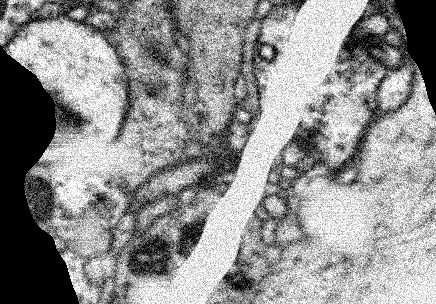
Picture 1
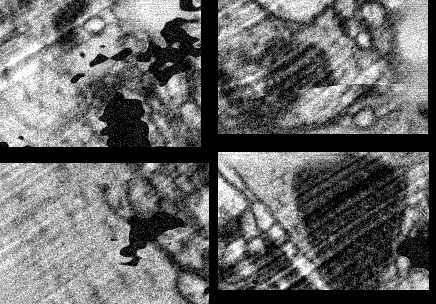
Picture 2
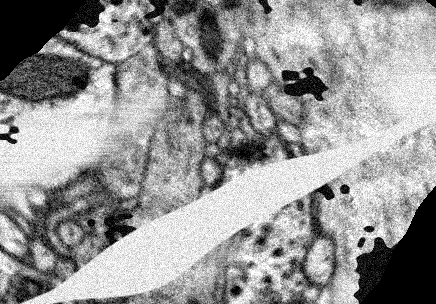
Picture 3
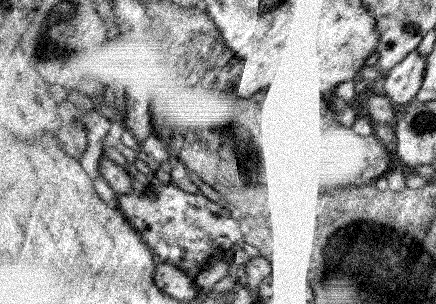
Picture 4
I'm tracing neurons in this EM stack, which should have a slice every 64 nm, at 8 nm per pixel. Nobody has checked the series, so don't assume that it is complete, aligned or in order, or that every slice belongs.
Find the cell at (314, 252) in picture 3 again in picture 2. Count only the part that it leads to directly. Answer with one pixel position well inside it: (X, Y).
(196, 288)

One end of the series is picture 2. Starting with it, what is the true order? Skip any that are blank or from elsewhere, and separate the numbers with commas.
2, 4, 1, 3

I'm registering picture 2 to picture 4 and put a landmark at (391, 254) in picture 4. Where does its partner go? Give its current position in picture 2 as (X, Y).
(360, 180)

